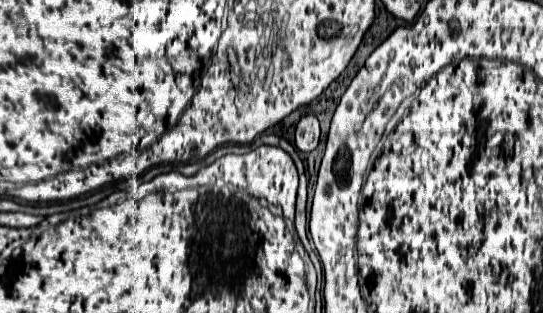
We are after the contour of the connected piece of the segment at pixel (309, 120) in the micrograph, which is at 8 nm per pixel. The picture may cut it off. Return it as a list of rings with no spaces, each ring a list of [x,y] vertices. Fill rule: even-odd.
[[[306,114],[296,124],[296,148],[300,152],[312,152],[320,140],[320,124],[314,114]]]

